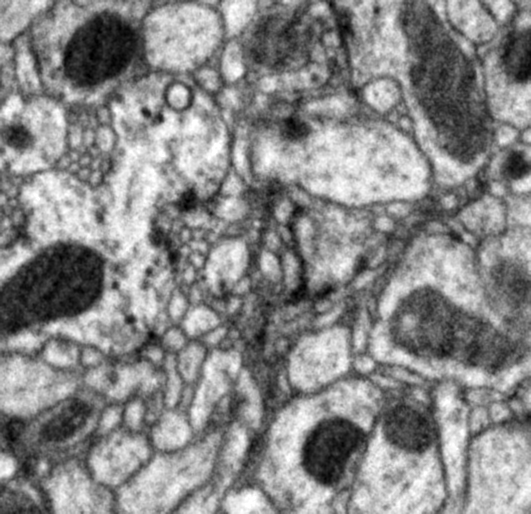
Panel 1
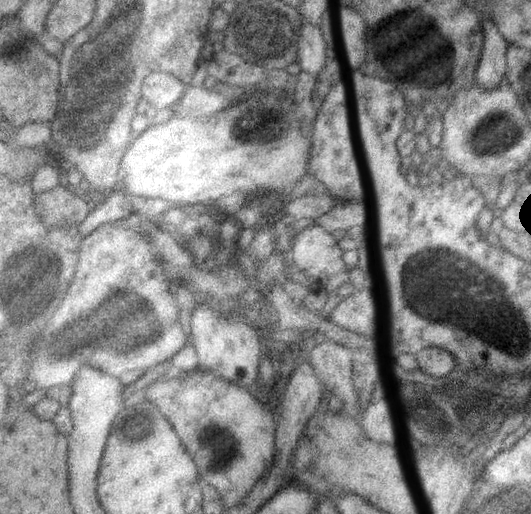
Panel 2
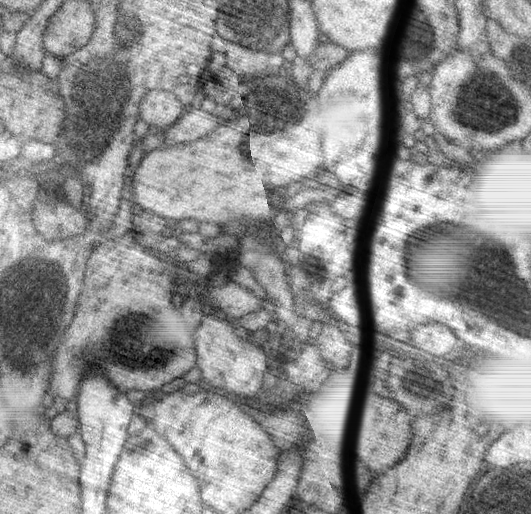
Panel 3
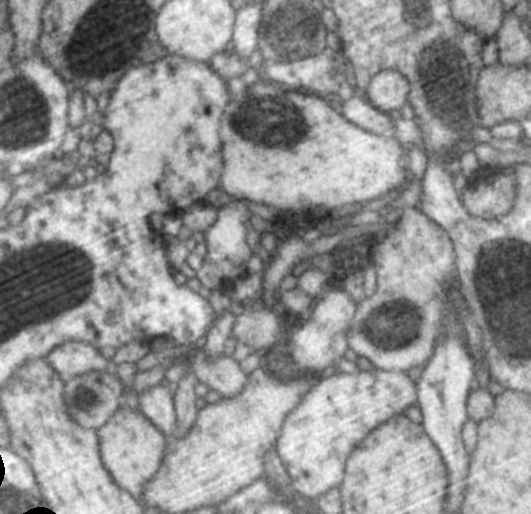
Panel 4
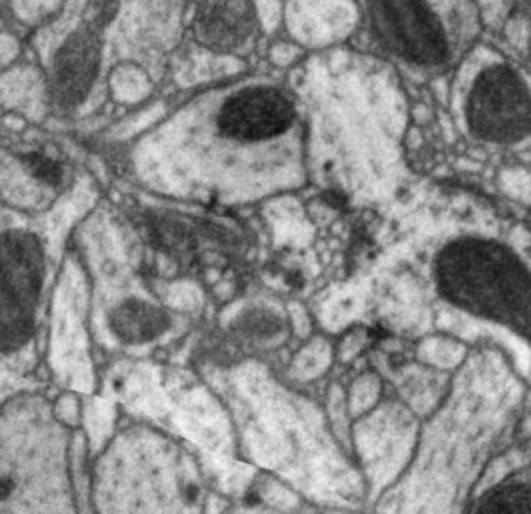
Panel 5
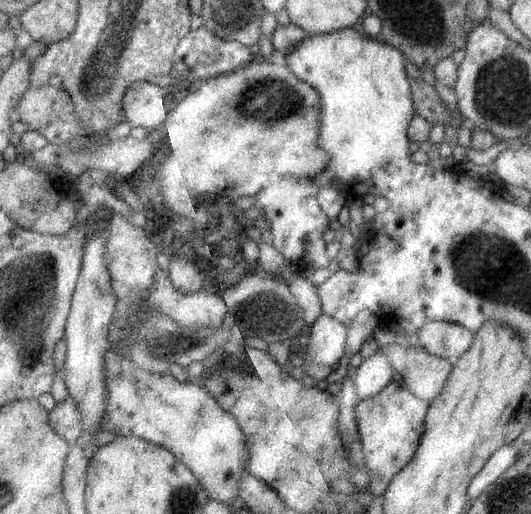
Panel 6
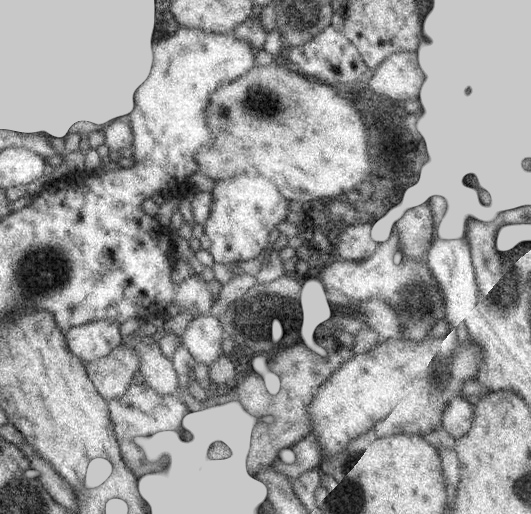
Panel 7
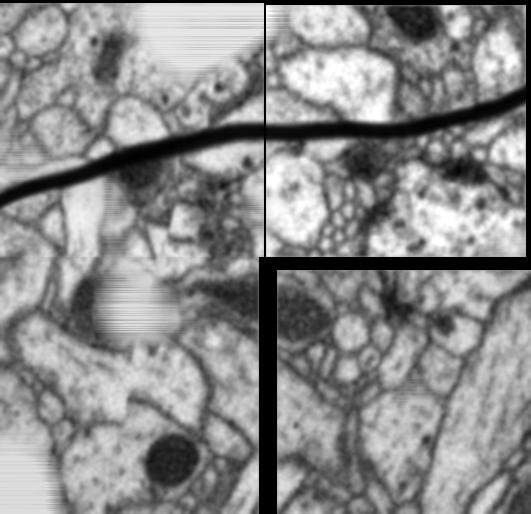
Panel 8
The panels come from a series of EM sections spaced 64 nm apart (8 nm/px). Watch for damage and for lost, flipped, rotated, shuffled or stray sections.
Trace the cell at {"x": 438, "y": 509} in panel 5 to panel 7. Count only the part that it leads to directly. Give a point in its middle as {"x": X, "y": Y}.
{"x": 43, "y": 388}

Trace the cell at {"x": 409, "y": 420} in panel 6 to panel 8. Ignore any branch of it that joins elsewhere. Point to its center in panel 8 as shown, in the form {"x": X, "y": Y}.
{"x": 397, "y": 433}

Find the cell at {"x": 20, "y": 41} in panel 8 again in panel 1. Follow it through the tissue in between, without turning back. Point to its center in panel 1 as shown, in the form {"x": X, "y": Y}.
{"x": 465, "y": 13}

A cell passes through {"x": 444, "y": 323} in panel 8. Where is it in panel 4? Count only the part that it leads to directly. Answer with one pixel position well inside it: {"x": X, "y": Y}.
{"x": 71, "y": 359}

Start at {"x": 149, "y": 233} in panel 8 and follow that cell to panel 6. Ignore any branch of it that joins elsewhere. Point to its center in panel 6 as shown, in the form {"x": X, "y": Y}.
{"x": 184, "y": 274}

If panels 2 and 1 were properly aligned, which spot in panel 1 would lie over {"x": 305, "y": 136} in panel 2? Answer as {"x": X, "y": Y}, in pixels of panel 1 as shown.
{"x": 239, "y": 139}

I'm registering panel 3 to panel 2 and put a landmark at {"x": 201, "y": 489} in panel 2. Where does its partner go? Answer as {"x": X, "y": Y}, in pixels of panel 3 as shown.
{"x": 199, "y": 509}

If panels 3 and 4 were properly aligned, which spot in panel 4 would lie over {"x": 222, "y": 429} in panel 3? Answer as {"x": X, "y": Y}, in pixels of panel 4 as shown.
{"x": 325, "y": 412}

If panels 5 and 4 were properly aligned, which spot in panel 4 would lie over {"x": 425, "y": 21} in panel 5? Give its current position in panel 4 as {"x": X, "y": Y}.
{"x": 93, "y": 26}

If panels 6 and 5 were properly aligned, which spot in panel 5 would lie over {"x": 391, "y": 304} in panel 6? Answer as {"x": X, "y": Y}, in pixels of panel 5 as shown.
{"x": 384, "y": 315}

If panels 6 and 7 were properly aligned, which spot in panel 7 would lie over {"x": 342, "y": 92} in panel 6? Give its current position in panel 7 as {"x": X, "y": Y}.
{"x": 193, "y": 96}

